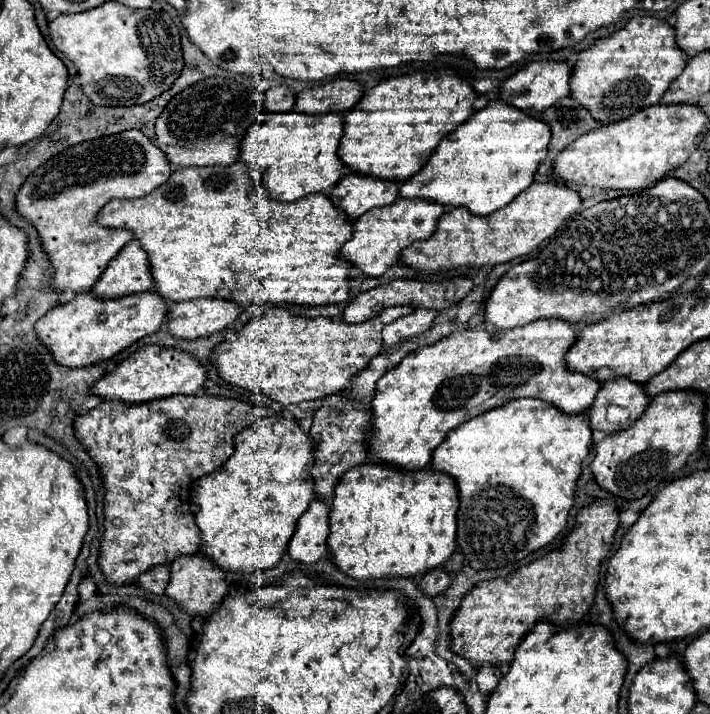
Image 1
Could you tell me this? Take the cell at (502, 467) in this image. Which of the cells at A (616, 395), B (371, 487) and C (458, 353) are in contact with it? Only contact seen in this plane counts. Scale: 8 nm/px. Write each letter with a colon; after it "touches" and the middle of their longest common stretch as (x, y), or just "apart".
A: touches (588, 422)
B: touches (457, 497)
C: touches (501, 406)

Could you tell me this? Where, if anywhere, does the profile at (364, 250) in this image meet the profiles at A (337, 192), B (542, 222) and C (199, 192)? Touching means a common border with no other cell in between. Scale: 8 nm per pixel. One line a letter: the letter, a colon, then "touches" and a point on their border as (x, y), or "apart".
A: touches (376, 208)
B: touches (422, 239)
C: touches (343, 244)

